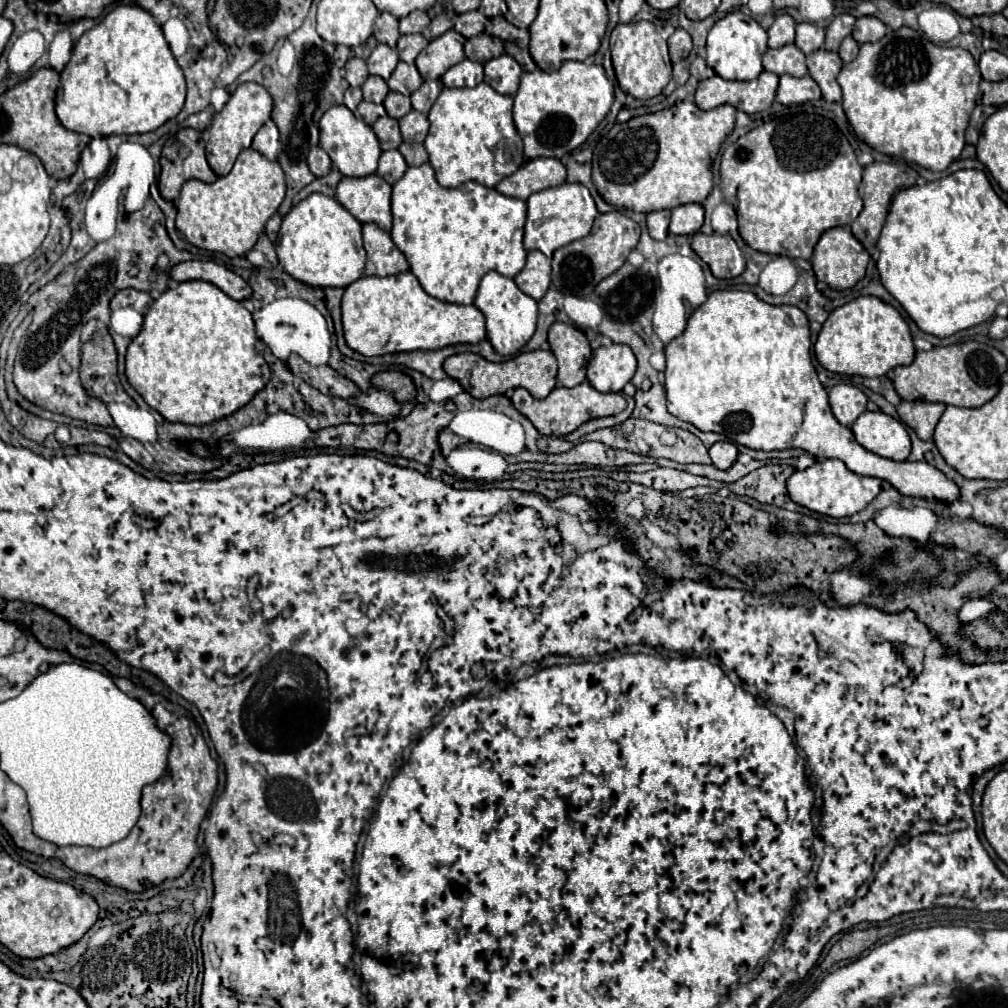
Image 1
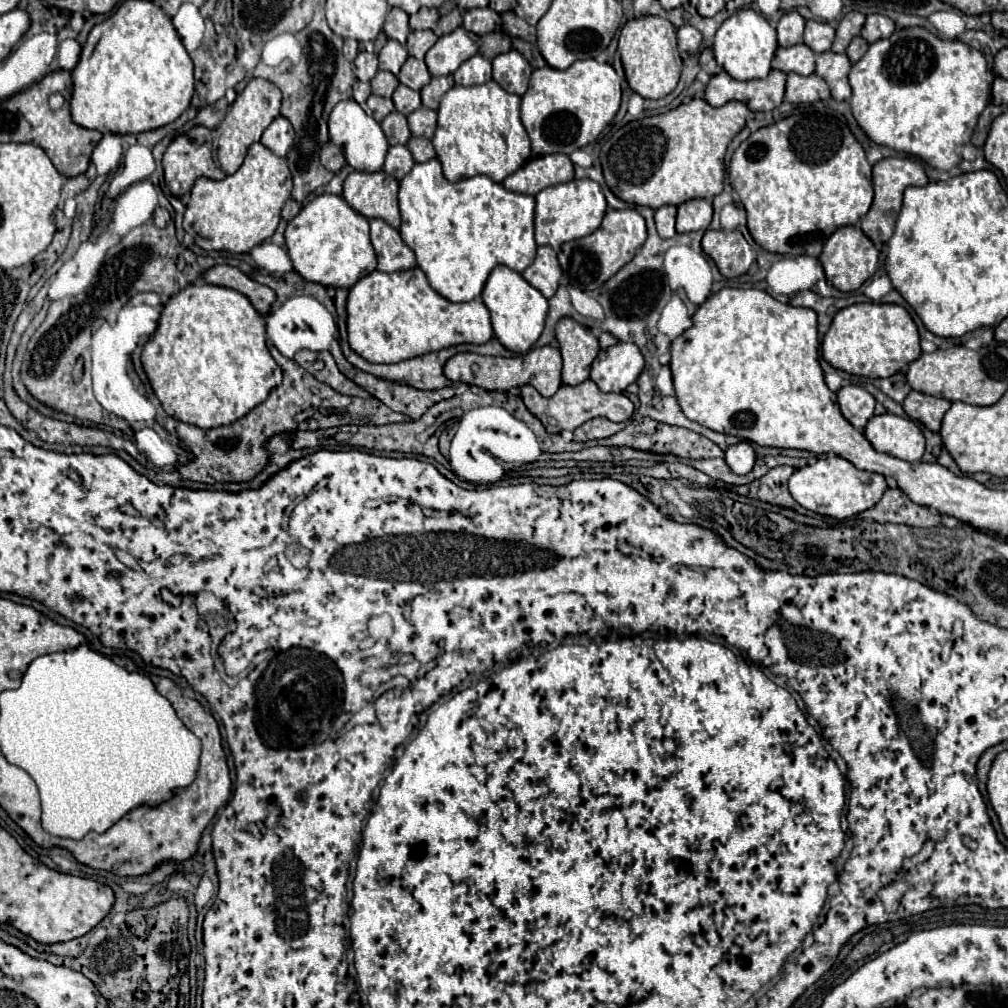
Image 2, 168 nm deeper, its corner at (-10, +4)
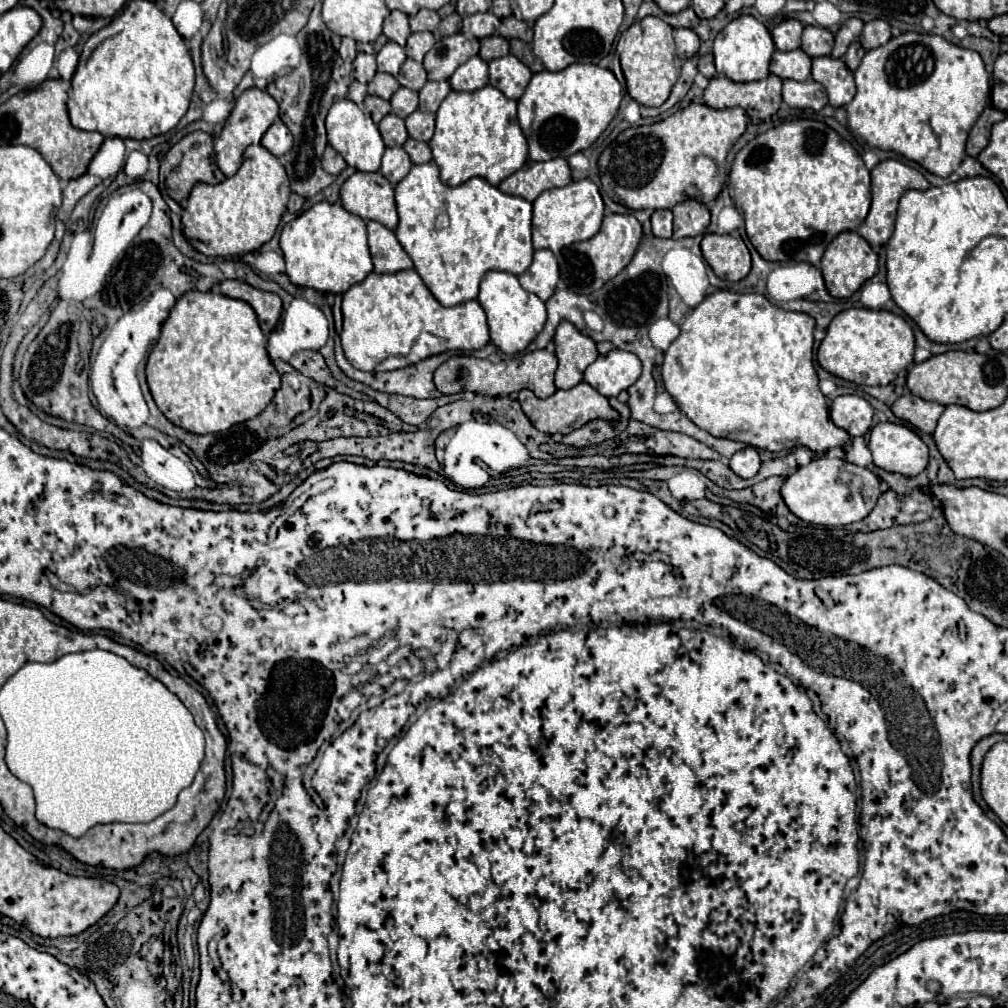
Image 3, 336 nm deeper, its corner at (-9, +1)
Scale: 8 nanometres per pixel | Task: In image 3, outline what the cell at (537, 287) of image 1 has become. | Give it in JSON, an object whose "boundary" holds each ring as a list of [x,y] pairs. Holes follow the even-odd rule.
{"boundary":[[[537,250],[533,264],[519,276],[519,282],[527,292],[537,294],[543,302],[549,300],[559,282],[559,264],[553,252]]]}

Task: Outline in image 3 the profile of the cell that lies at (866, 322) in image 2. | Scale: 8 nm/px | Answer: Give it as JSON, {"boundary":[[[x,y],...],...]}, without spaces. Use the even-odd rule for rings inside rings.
{"boundary":[[[851,308],[839,312],[817,350],[817,362],[833,376],[855,384],[885,386],[897,378],[901,370],[913,364],[915,336],[911,326],[889,310]]]}

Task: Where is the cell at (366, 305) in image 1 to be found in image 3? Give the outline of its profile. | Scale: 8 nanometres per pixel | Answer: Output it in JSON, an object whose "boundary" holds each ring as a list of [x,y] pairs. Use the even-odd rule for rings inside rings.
{"boundary":[[[415,270],[395,274],[371,272],[363,282],[353,284],[343,294],[341,344],[355,368],[379,372],[405,368],[405,364],[417,364],[417,360],[447,350],[479,350],[489,344],[489,326],[477,300],[445,308]]]}

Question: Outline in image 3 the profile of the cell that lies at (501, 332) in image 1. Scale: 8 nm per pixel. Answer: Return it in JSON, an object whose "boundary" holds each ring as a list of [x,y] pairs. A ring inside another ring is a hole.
{"boundary":[[[487,272],[481,280],[477,300],[479,300],[479,304],[483,306],[483,310],[487,314],[489,330],[491,330],[491,342],[499,350],[503,350],[505,354],[523,352],[545,326],[545,320],[547,320],[545,304],[535,294],[523,290],[515,274]]]}

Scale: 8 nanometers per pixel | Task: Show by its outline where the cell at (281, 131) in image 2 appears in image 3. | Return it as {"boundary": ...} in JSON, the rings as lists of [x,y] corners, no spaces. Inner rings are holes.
{"boundary":[[[275,120],[269,130],[263,134],[261,144],[273,154],[273,156],[283,156],[285,152],[289,152],[289,148],[293,146],[293,136],[289,132],[289,128],[281,122]]]}

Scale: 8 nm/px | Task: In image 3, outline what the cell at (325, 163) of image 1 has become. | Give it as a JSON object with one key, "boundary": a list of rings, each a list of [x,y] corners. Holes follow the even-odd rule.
{"boundary":[[[327,146],[327,150],[325,150],[325,154],[323,154],[323,158],[321,158],[321,162],[323,162],[323,168],[325,168],[325,172],[329,172],[329,174],[339,174],[347,164],[345,164],[345,160],[331,148],[331,146]]]}

